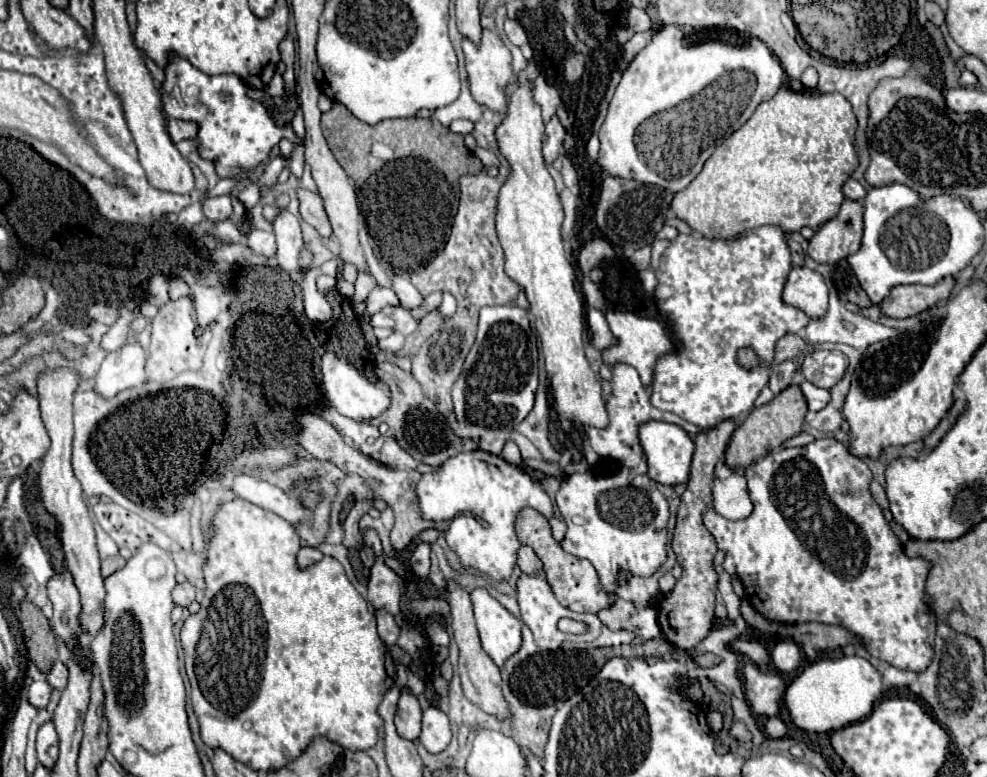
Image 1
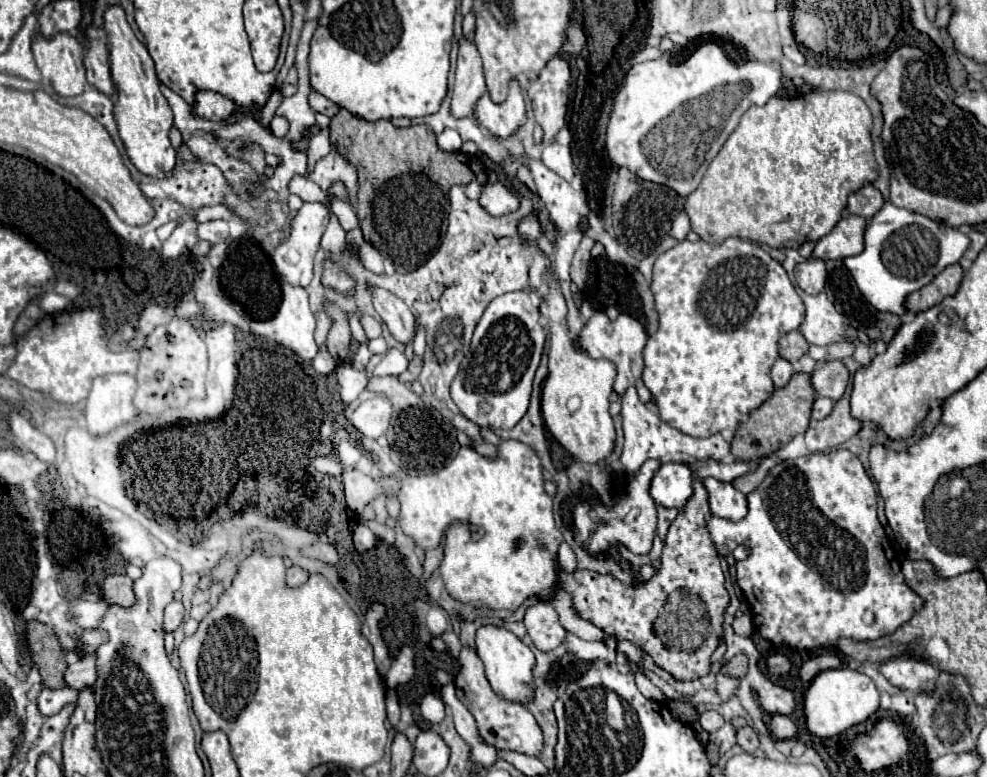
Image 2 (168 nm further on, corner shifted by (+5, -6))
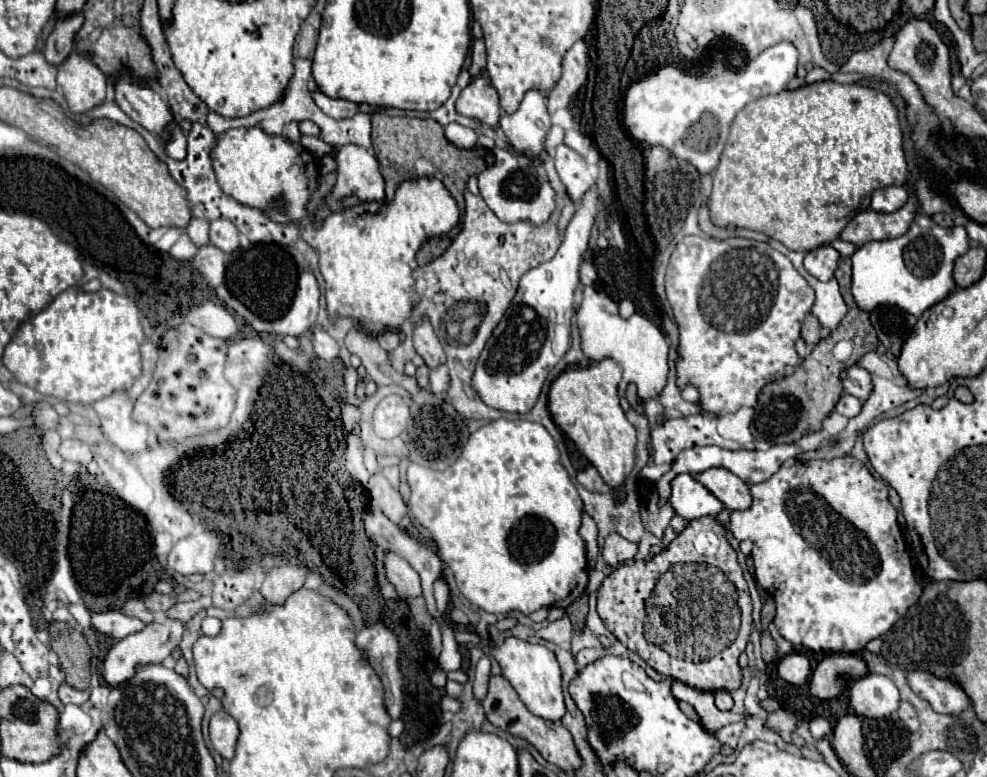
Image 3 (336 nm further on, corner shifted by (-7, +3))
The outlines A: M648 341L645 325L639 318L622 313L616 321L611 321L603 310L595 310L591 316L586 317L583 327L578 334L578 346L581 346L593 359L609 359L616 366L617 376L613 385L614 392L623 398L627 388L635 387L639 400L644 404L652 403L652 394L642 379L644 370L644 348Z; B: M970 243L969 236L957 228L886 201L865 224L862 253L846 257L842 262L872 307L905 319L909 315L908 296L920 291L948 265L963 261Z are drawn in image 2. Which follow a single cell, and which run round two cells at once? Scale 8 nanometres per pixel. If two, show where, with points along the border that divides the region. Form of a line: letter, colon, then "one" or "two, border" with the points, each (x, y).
A: one
B: one

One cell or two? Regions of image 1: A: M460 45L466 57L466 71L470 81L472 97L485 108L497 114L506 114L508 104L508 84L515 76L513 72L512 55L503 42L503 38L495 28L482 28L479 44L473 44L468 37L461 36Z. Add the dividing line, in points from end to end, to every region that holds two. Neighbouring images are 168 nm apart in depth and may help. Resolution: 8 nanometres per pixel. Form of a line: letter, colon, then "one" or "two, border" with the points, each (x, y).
A: one

